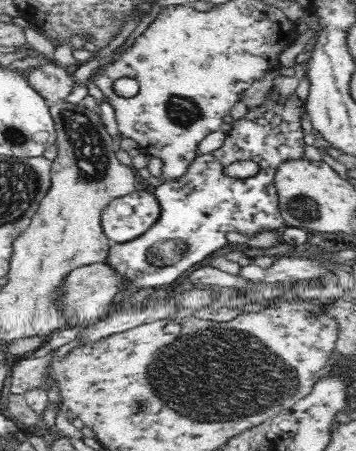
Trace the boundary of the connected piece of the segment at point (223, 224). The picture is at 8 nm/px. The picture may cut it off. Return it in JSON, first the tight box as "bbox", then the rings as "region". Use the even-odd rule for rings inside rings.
{"bbox":[108,90,311,290],"region":[[[269,90],[264,101],[256,107],[250,107],[240,117],[234,120],[232,128],[227,132],[224,143],[210,153],[201,153],[184,179],[176,183],[164,182],[158,186],[153,196],[159,205],[159,216],[154,225],[141,237],[128,244],[112,244],[108,263],[114,265],[124,273],[126,282],[132,283],[132,288],[137,290],[159,287],[182,278],[183,273],[190,271],[194,265],[202,263],[208,257],[224,251],[224,249],[241,249],[240,243],[232,243],[226,239],[225,233],[233,231],[243,236],[255,235],[266,232],[281,232],[287,228],[286,220],[280,213],[280,196],[276,188],[276,173],[288,161],[302,161],[306,159],[306,141],[304,141],[304,121],[311,121],[308,114],[308,97],[300,97],[296,90],[283,96]],[[236,160],[248,160],[257,165],[255,174],[247,178],[232,178],[221,174],[221,167]]]}

